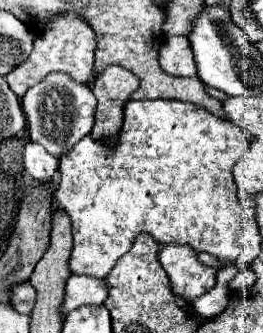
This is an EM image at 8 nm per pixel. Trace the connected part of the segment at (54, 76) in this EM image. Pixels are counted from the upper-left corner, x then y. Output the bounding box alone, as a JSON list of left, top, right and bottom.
[21,72,97,156]

